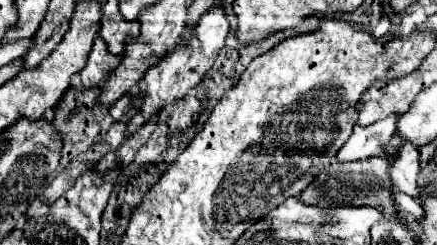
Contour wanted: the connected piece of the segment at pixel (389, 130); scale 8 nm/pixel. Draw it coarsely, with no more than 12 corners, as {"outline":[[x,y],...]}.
{"outline":[[389,115],[353,135],[339,161],[381,155],[401,115]]}

